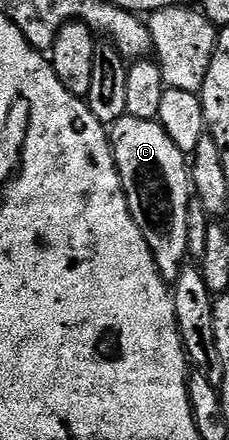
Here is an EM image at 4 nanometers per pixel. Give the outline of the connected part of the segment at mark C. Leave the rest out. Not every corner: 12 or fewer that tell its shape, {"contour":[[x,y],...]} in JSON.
{"contour":[[158,120],[108,134],[162,279],[189,257],[191,165]]}

